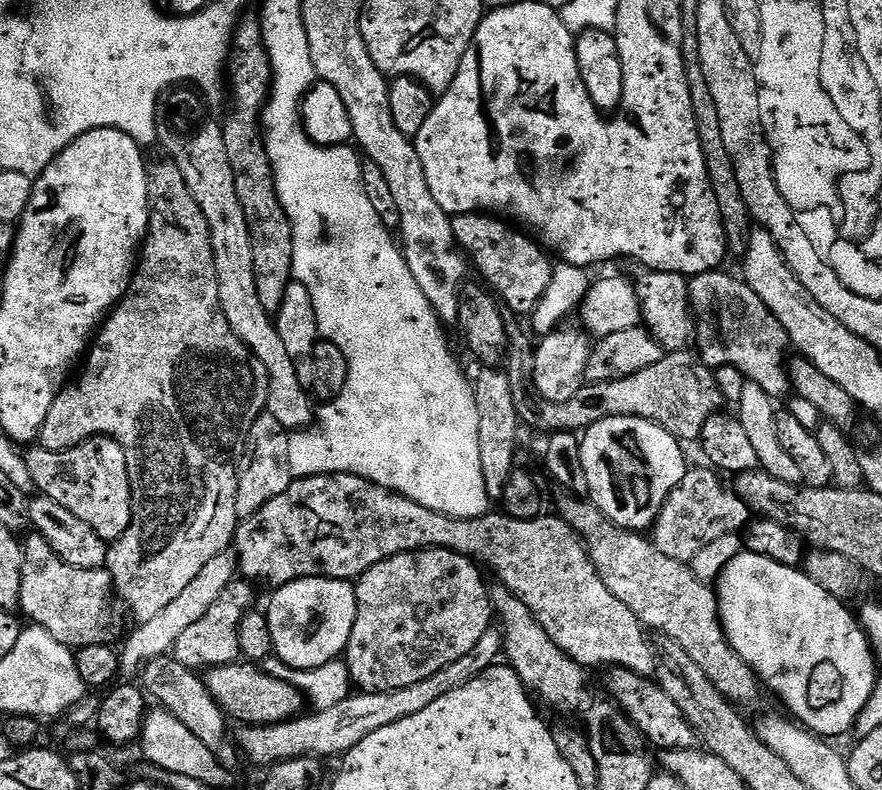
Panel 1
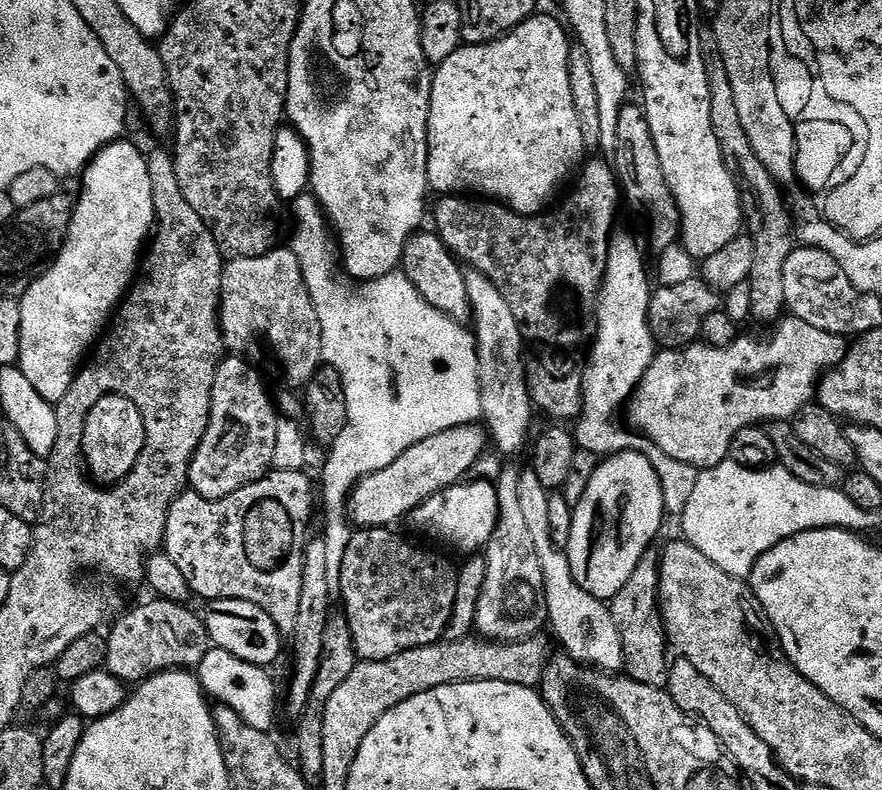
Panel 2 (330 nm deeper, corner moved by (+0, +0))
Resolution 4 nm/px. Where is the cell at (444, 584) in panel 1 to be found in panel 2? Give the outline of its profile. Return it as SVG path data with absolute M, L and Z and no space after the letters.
M391 527L353 531L353 536L344 548L344 557L340 560L338 596L339 599L340 596L344 599L342 612L348 617L354 650L360 660L385 660L418 646L437 644L444 639L450 614L454 612L454 594L458 594L457 569L454 564L452 568L450 561L443 560L424 548L415 548L410 541L403 540L392 532L395 531Z

